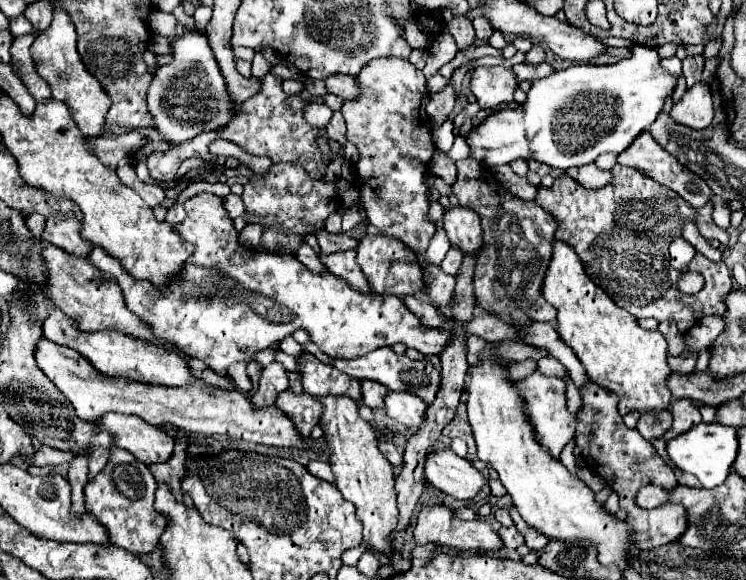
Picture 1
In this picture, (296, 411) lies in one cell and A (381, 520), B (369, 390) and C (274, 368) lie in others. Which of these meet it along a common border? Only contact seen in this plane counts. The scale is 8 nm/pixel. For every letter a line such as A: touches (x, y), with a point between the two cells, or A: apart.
A: touches (322, 410)
B: apart
C: touches (279, 393)

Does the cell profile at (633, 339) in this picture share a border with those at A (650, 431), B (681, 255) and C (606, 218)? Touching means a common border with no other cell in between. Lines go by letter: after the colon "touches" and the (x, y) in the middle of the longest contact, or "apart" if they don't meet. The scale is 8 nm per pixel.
A: touches (654, 413)
B: apart
C: touches (593, 281)

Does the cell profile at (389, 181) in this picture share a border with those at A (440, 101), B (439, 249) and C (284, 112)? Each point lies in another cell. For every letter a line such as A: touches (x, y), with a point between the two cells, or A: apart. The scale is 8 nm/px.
A: touches (426, 111)
B: touches (430, 242)
C: apart

